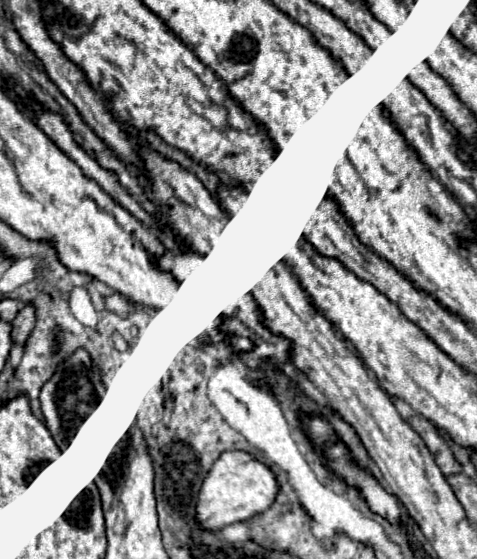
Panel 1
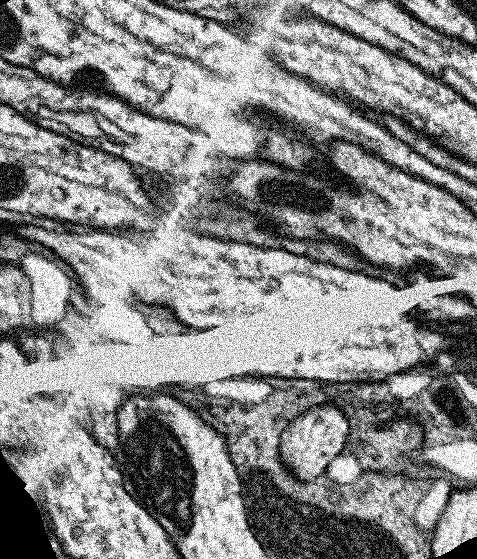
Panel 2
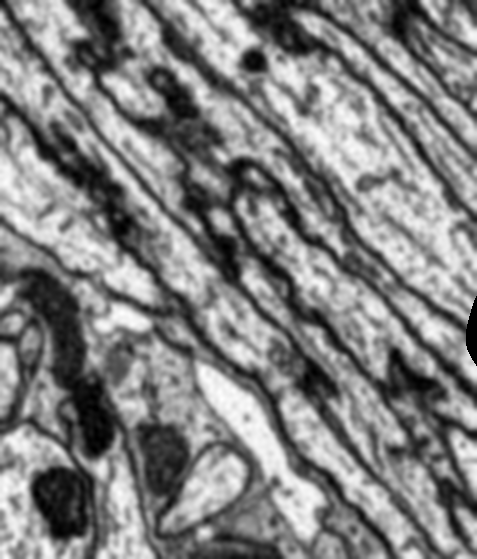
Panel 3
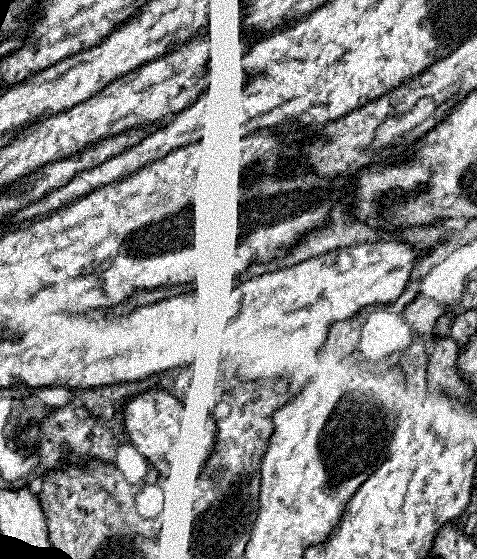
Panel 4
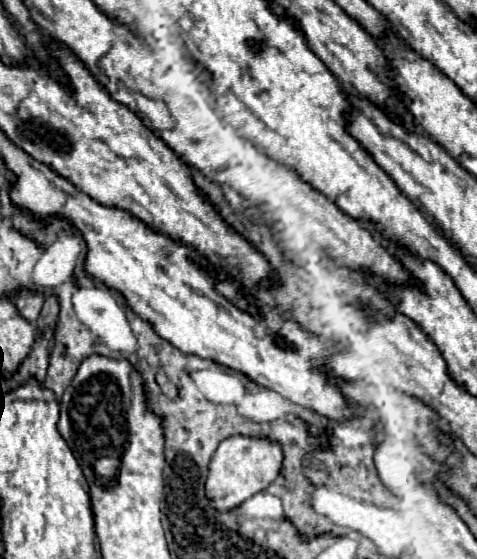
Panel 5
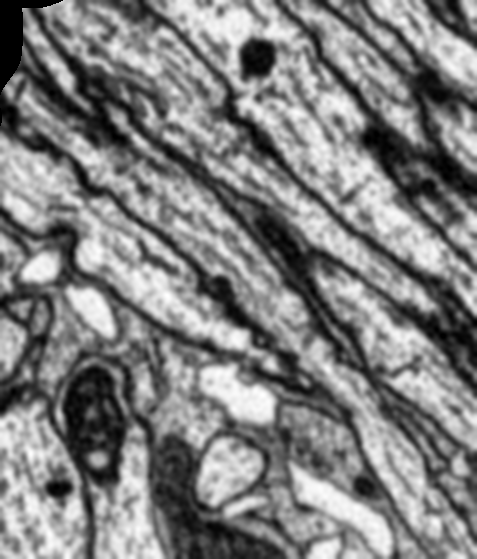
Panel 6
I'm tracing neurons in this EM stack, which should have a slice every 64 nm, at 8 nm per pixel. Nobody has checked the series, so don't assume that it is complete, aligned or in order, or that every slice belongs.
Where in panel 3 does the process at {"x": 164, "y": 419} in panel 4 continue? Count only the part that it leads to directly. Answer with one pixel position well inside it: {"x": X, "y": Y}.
{"x": 219, "y": 477}

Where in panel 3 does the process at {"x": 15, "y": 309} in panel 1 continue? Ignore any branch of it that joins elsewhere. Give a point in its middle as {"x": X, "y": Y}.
{"x": 13, "y": 324}

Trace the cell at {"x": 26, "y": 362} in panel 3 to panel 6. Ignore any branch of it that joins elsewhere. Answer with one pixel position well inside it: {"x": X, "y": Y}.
{"x": 38, "y": 325}

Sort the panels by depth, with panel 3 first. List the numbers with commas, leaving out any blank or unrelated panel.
3, 1, 6, 5, 2, 4

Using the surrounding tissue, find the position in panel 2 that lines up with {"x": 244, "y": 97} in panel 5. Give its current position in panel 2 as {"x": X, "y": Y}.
{"x": 181, "y": 97}

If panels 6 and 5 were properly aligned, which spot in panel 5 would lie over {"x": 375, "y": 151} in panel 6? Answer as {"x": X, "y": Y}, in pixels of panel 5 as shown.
{"x": 371, "y": 143}

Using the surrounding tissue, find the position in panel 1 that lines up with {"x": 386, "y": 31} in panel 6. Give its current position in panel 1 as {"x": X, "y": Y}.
{"x": 371, "y": 19}

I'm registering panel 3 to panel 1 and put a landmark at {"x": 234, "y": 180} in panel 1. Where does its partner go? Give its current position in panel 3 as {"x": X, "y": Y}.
{"x": 261, "y": 201}

